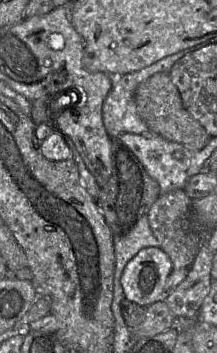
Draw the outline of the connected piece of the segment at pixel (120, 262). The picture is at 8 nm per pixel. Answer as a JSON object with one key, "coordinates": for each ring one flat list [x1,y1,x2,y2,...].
{"coordinates":[[147,215,142,216,135,225,122,235,114,235,115,268,114,276,120,279,126,264,143,248,159,247,159,241,154,236]]}

